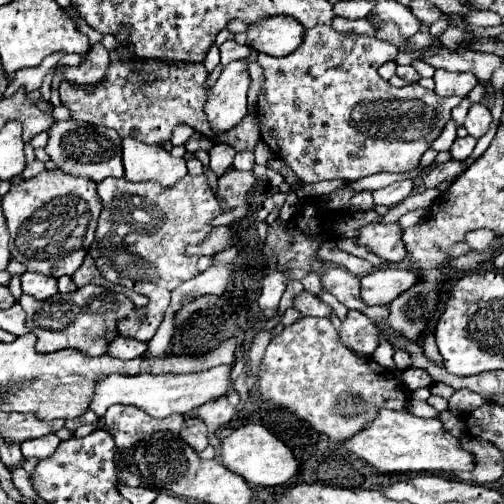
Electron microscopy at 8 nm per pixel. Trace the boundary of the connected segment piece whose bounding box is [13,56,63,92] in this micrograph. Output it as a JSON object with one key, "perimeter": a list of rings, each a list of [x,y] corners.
{"perimeter":[[[49,56],[49,58],[45,58],[37,68],[21,68],[21,70],[17,72],[13,84],[15,84],[17,88],[19,88],[19,86],[25,86],[27,92],[39,88],[41,82],[43,82],[43,76],[45,76],[61,58],[63,58],[63,56]]]}

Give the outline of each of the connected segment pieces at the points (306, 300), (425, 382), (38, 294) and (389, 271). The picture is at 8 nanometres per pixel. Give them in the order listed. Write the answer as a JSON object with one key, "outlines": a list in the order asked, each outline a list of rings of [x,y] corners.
{"outlines":[[[[303,292],[301,296],[295,298],[295,308],[305,316],[325,316],[325,318],[329,318],[333,314],[329,304],[325,304],[321,298],[317,298],[315,294],[309,294],[309,292]]],[[[407,368],[403,374],[401,374],[401,380],[403,384],[413,392],[417,388],[423,388],[423,386],[431,386],[433,384],[433,378],[425,372],[425,370],[417,370],[417,368]]],[[[25,272],[21,276],[21,288],[23,288],[23,294],[29,294],[37,300],[47,300],[53,294],[57,294],[57,280],[51,276]]],[[[391,264],[387,268],[379,268],[361,278],[361,298],[369,306],[389,304],[417,282],[419,282],[417,270]]]]}

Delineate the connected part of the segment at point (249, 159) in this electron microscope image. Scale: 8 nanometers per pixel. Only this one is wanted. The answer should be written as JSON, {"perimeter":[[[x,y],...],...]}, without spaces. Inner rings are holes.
{"perimeter":[[[237,152],[235,162],[233,162],[233,168],[235,170],[251,170],[253,164],[255,164],[253,152]]]}

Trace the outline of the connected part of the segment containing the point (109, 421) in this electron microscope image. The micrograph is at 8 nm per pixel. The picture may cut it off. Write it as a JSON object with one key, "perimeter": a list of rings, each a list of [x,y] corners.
{"perimeter":[[[113,404],[107,408],[105,416],[105,430],[113,436],[119,448],[135,446],[143,440],[145,434],[153,432],[179,432],[185,428],[185,418],[181,414],[173,414],[167,418],[153,418],[141,408],[127,406],[127,404]]]}

